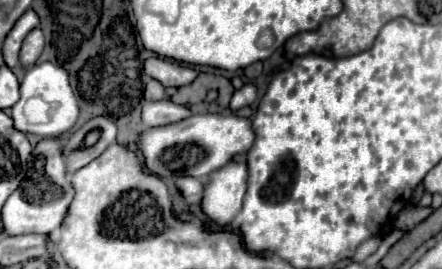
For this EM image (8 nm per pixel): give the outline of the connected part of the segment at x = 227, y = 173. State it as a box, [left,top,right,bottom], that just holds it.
[200,162,248,228]

